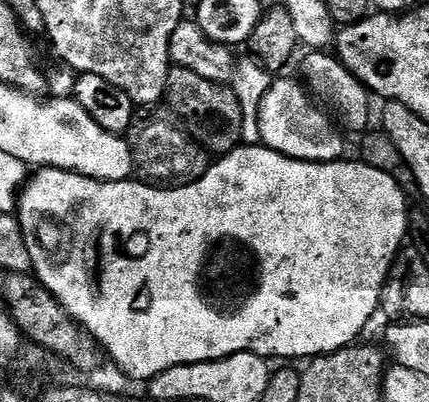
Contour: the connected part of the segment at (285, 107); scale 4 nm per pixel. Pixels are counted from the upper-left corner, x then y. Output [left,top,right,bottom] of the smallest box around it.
[259,77,346,161]

